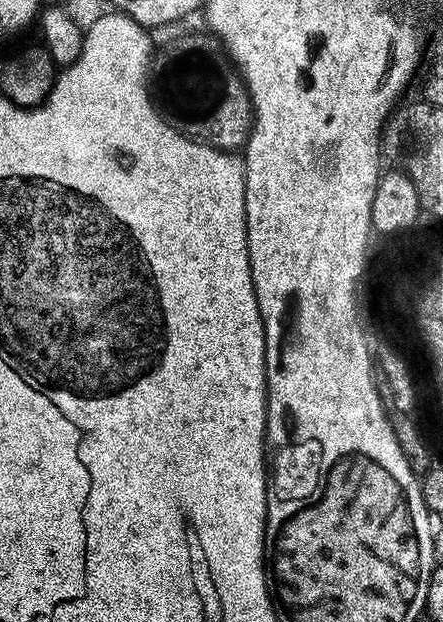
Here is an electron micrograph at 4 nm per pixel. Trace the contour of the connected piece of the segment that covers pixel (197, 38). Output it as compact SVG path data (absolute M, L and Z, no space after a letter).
M202 33L183 34L154 51L149 67L153 75L153 101L174 130L217 150L235 152L251 133L251 98L219 39Z

